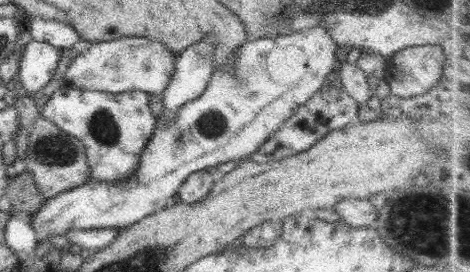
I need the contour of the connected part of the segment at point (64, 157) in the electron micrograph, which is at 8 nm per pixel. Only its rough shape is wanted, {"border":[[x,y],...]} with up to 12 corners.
{"border":[[39,116],[25,169],[46,199],[91,179],[83,143]]}

